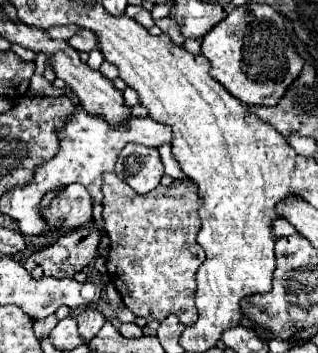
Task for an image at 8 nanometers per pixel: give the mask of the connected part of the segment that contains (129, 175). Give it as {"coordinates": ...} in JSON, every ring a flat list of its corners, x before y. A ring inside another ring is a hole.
{"coordinates":[[127,144,115,164,115,174,123,178,137,194,147,194,159,186,163,164,157,148,143,144]]}

